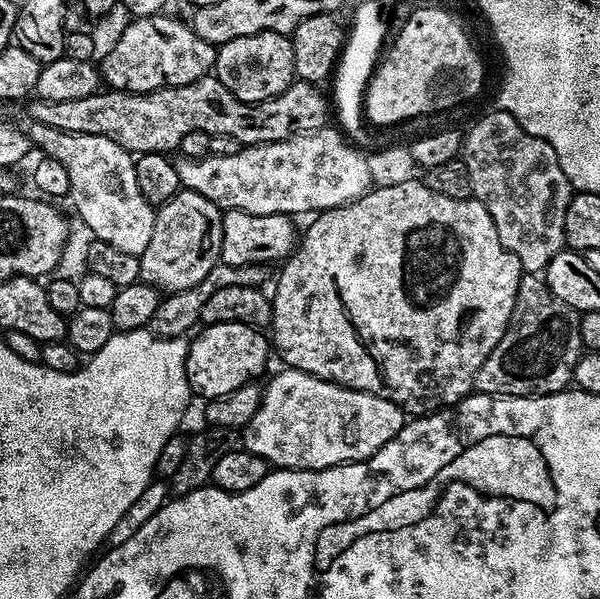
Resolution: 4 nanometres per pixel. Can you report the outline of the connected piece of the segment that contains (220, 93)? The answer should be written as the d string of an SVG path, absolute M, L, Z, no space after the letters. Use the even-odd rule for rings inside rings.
M210 74L199 78L195 82L191 82L187 86L179 86L178 88L161 88L157 92L114 92L112 90L98 90L89 97L74 98L70 101L51 102L33 98L28 101L29 112L28 119L35 122L43 122L46 126L55 126L55 130L67 130L71 134L99 134L103 138L111 138L111 142L115 142L119 146L126 148L131 154L140 154L142 152L164 152L172 153L180 145L183 134L191 134L191 130L203 130L210 136L226 136L227 138L235 138L242 146L251 144L270 144L271 142L283 142L290 140L293 136L305 136L309 132L317 132L320 128L326 127L331 120L331 100L328 95L321 93L322 89L315 84L308 84L305 80L294 79L291 86L287 86L287 90L283 90L281 96L276 96L270 100L264 100L258 104L248 104L247 102L239 102L239 98L235 98L235 94L231 94L231 90L227 90L227 86L223 86L223 82L217 80L216 75Z

